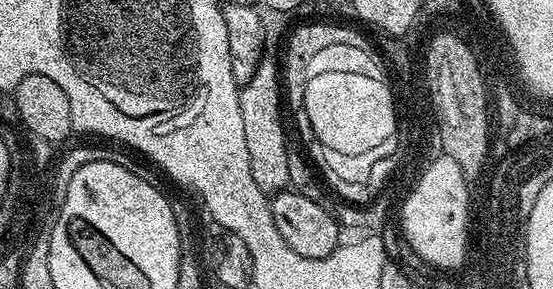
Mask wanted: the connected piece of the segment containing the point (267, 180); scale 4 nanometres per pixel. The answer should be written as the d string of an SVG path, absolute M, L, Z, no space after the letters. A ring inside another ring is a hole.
M265 56L254 76L243 83L240 92L242 128L246 131L246 148L250 148L250 168L254 172L254 184L258 184L258 188L265 192L279 192L289 185L287 154L290 146L284 135L280 102L282 106L282 82L278 77L278 66L271 62L271 57Z

